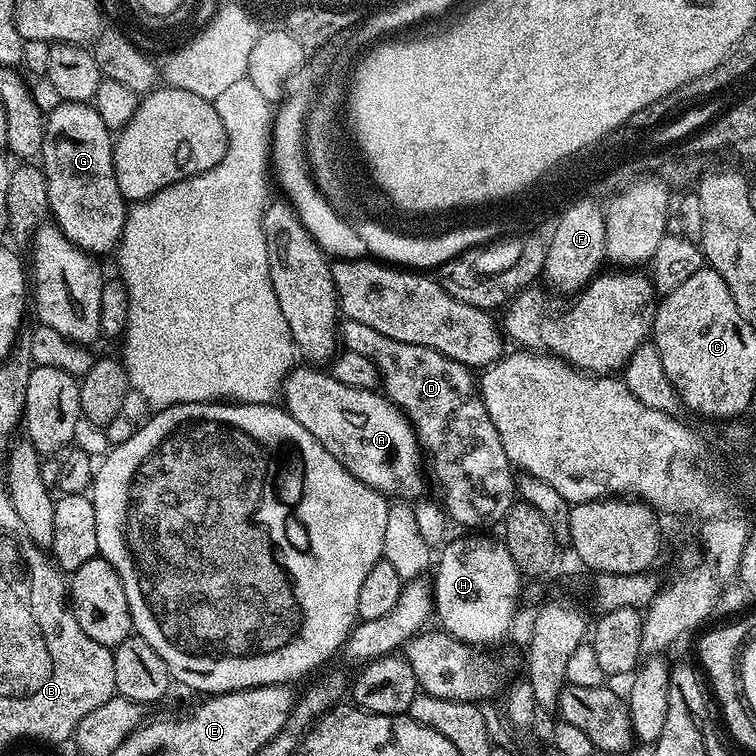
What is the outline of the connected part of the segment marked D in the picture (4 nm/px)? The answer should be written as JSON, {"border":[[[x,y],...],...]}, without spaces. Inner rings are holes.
{"border":[[[347,318],[339,321],[338,340],[347,351],[362,354],[378,366],[383,395],[403,412],[416,431],[427,475],[431,483],[432,480],[436,483],[436,492],[440,495],[438,504],[444,509],[447,519],[453,525],[461,524],[464,530],[484,530],[487,524],[499,525],[517,499],[517,479],[512,476],[514,465],[506,458],[506,450],[502,450],[502,438],[498,438],[498,430],[494,430],[494,422],[490,422],[490,414],[486,414],[473,369],[426,346],[394,342],[394,338],[386,338],[386,334],[378,334],[378,330]]]}

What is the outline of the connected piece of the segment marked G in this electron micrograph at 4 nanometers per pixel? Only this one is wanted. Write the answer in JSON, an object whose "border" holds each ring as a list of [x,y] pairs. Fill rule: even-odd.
{"border":[[[65,100],[47,113],[42,167],[48,183],[51,219],[66,239],[96,258],[103,252],[115,253],[128,217],[129,205],[122,190],[118,190],[113,143],[113,133],[91,103]]]}

